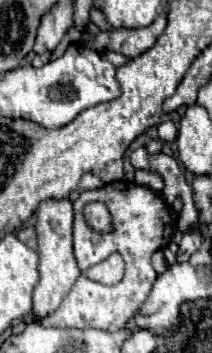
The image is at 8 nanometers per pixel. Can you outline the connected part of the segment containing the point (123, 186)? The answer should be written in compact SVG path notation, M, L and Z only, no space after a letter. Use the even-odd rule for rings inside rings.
M118 180L118 182L104 184L98 190L82 192L74 202L74 256L78 260L78 268L80 272L84 272L90 266L106 260L112 252L120 252L126 262L124 278L114 286L104 286L80 274L80 278L74 282L72 290L68 292L68 298L62 300L60 308L48 320L52 320L54 326L66 326L66 328L76 326L76 328L96 328L106 332L120 330L130 320L130 316L138 312L146 302L152 284L156 282L158 276L150 264L150 258L156 250L162 250L172 240L174 230L176 230L176 222L172 218L172 208L166 204L166 200L162 200L162 194L152 192L146 186L128 180ZM94 200L106 202L110 214L114 216L112 220L114 232L98 234L86 226L82 210L86 202L94 202Z

